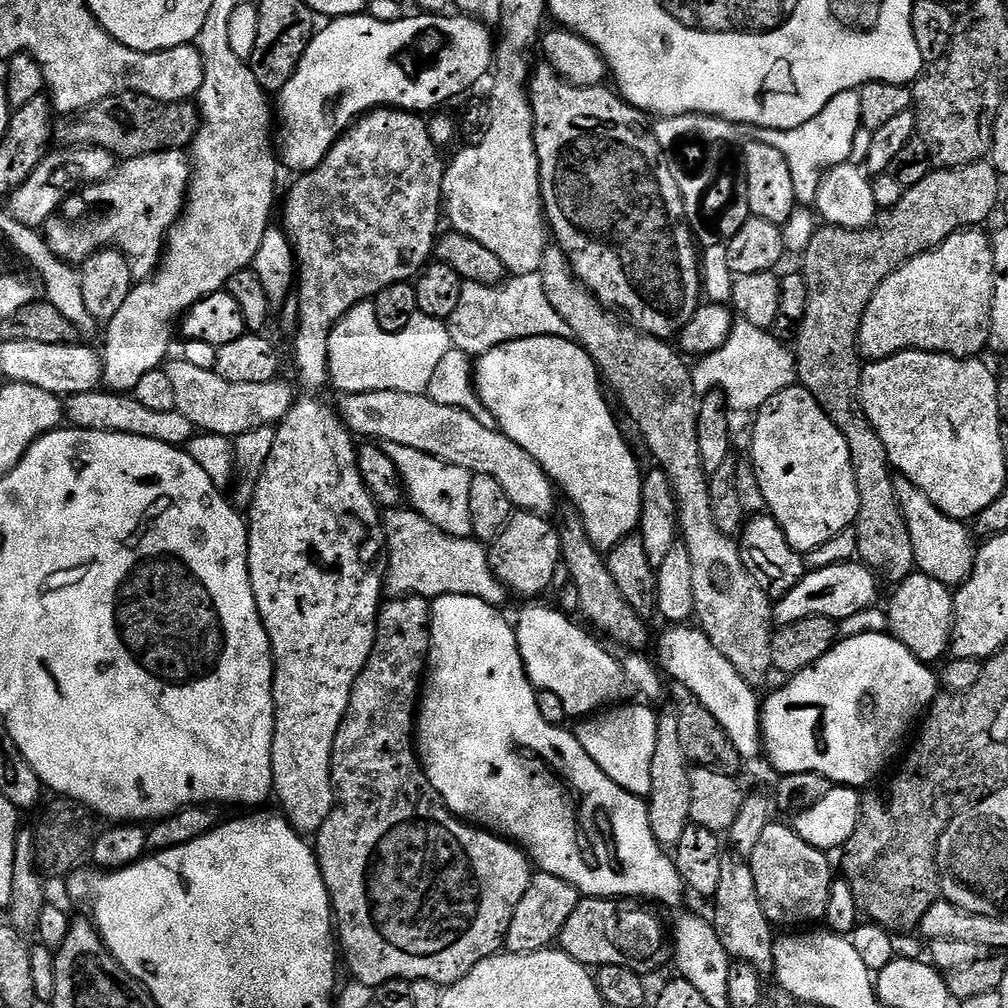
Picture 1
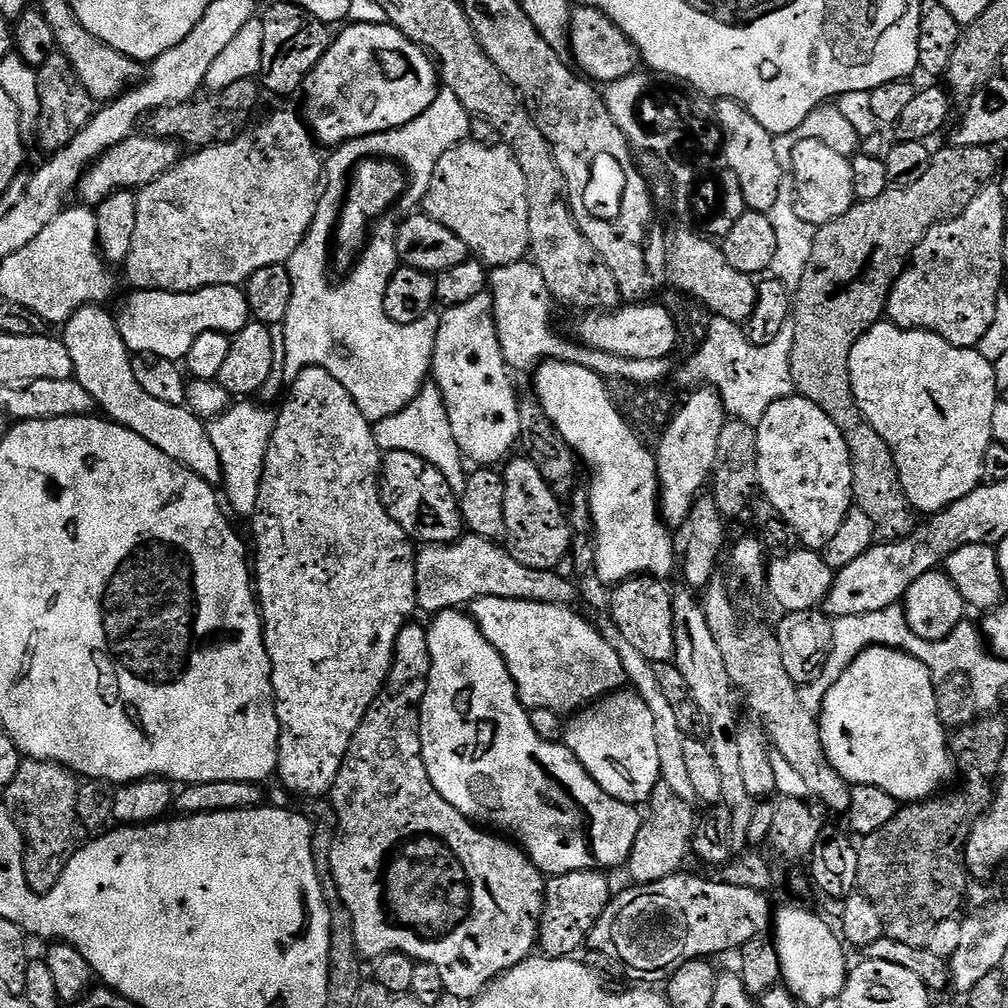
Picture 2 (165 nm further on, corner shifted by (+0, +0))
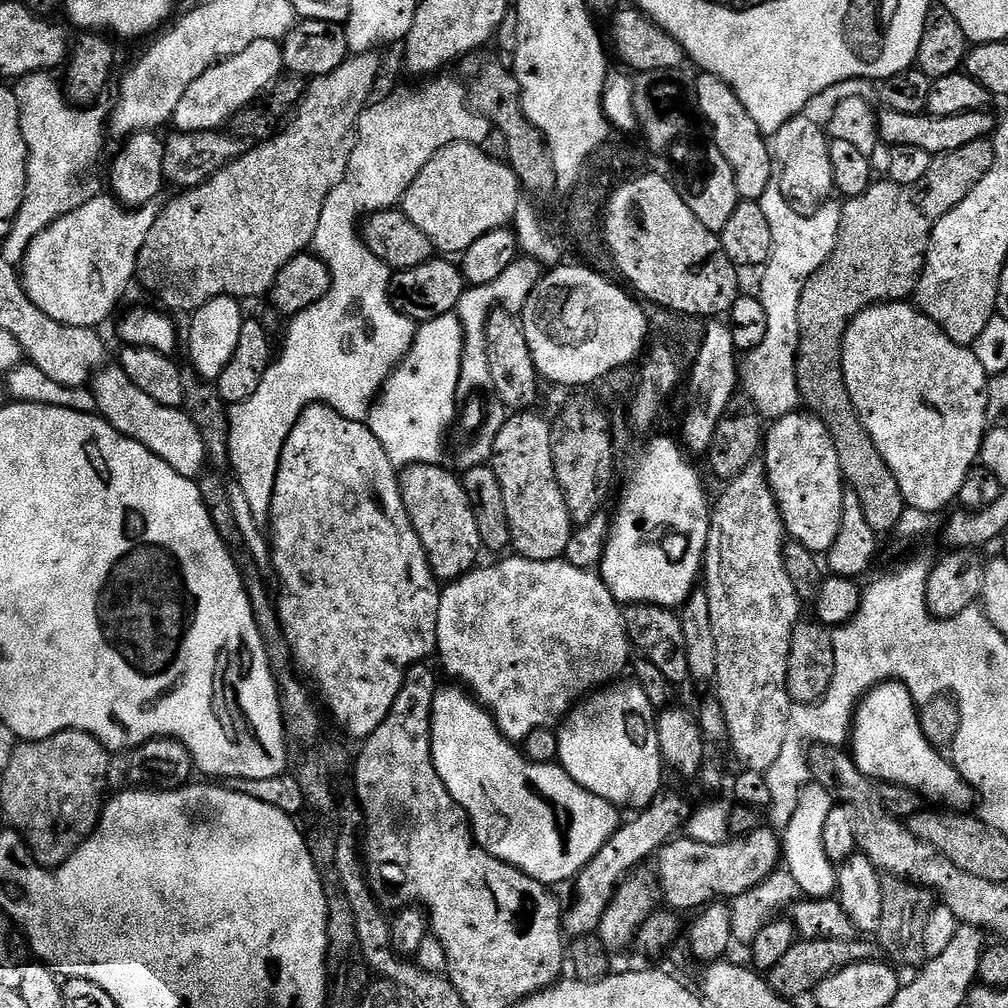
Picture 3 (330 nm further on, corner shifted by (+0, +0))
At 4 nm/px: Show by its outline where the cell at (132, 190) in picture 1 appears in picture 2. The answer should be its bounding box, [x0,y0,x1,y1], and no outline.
[124,108,324,292]

